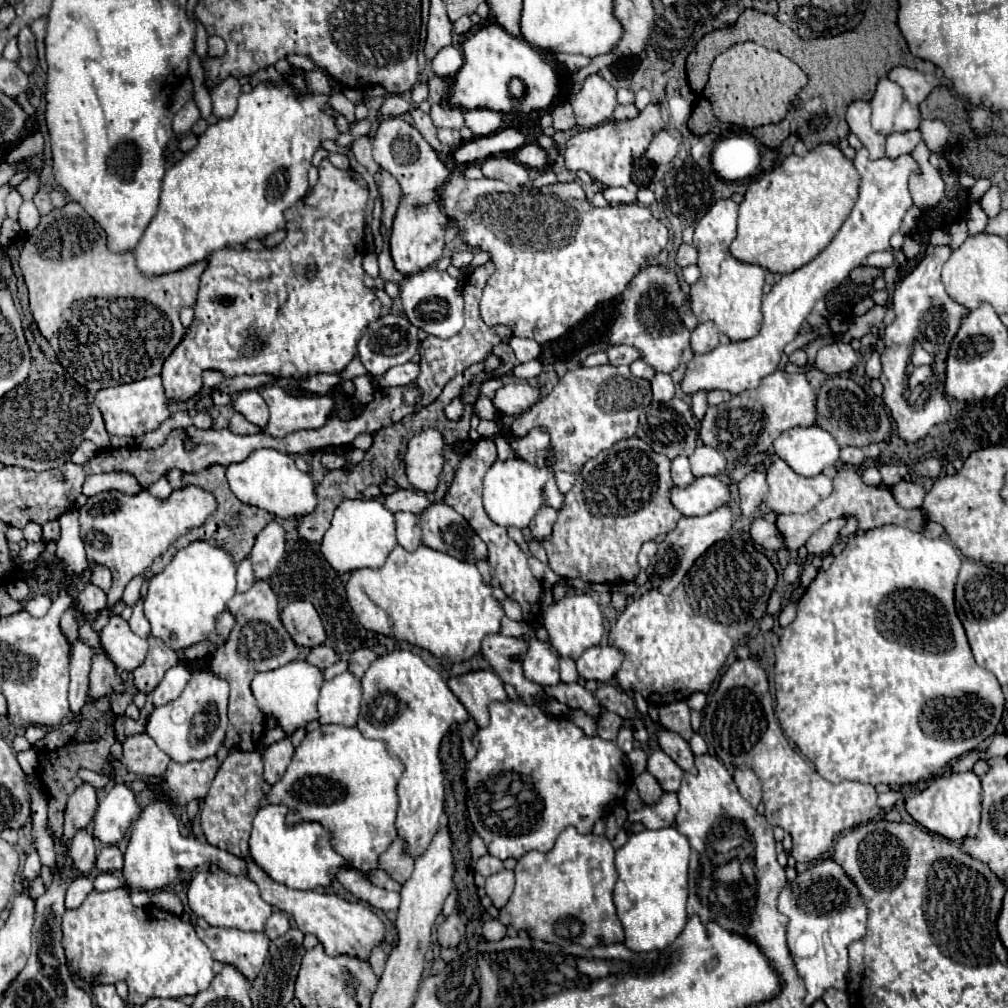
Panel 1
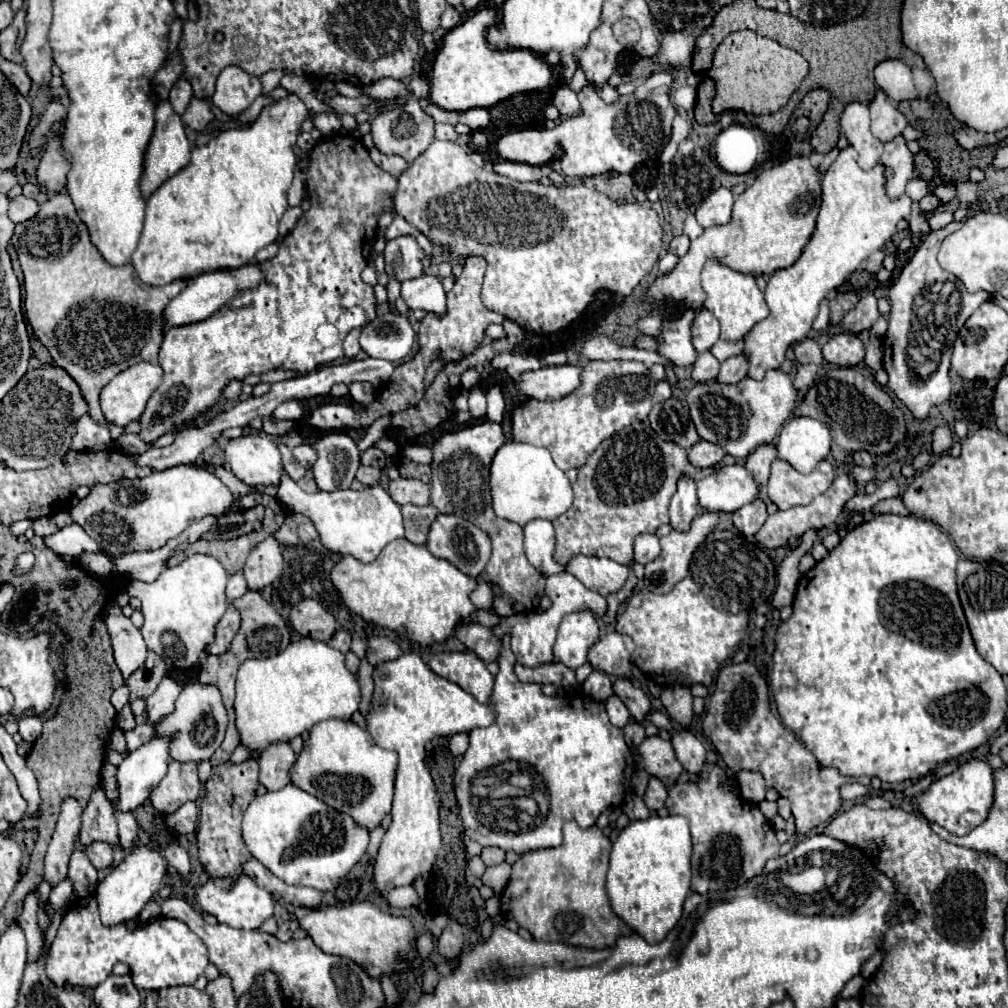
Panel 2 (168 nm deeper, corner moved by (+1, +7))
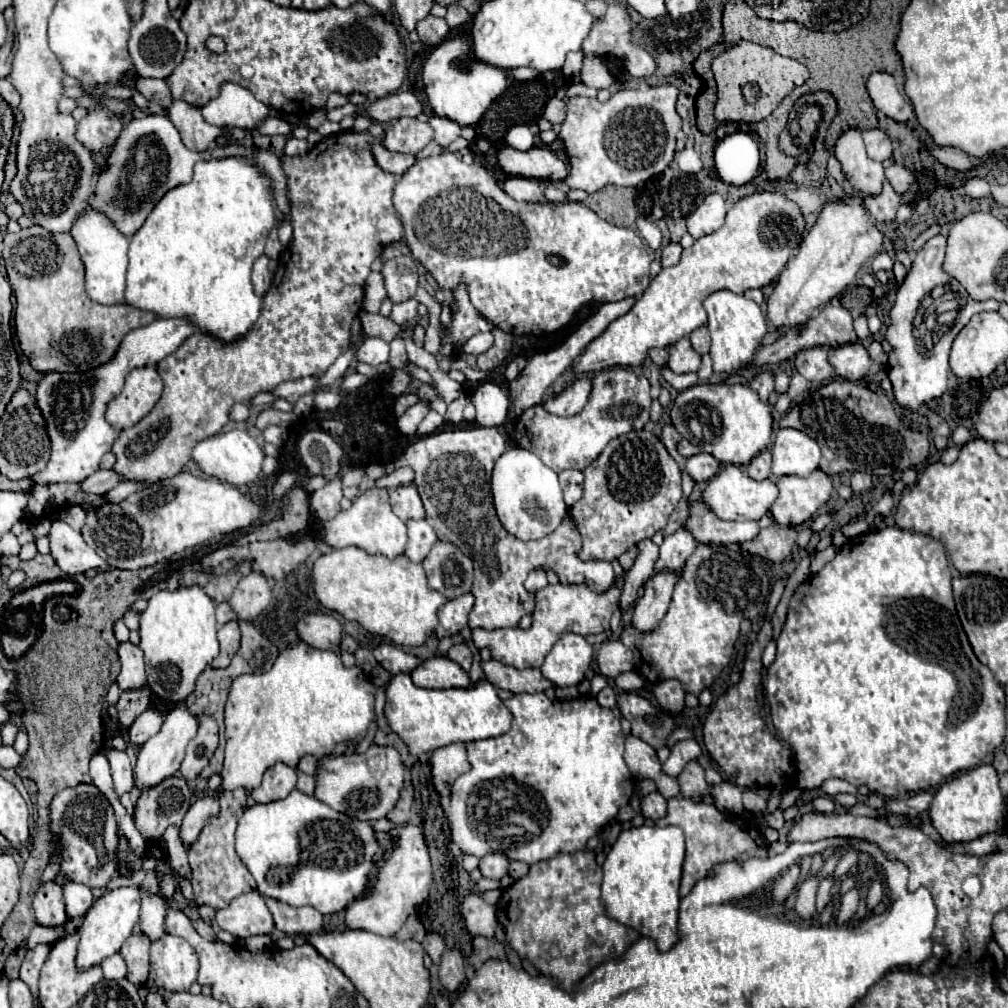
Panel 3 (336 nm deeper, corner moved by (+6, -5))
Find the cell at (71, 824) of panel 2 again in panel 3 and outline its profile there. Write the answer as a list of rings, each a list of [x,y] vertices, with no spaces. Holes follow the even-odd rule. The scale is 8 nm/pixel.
[[[58,882],[40,884],[34,896],[34,912],[40,926],[62,926],[68,916],[64,912],[64,898],[62,886]]]

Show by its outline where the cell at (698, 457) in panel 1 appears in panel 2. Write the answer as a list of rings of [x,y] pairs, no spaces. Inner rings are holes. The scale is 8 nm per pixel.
[[[699,440],[695,446],[691,446],[687,450],[687,456],[689,456],[689,462],[697,468],[709,468],[709,466],[717,466],[723,456],[725,456],[725,450],[713,442],[707,442],[707,440]]]

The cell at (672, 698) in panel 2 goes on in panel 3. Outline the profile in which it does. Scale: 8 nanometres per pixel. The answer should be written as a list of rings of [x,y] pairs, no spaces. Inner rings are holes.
[[[664,680],[656,684],[654,696],[658,704],[668,712],[680,712],[684,708],[684,690],[678,680]]]

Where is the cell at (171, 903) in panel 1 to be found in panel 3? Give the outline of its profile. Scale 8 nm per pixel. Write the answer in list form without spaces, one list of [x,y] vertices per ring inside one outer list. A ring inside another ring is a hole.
[[[136,932],[122,944],[122,950],[120,950],[128,966],[126,978],[136,986],[144,986],[148,980],[148,972],[150,972],[150,950],[148,948],[150,948],[150,940],[142,932]]]

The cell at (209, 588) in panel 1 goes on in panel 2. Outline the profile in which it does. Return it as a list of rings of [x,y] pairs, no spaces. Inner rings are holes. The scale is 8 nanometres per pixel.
[[[193,554],[175,568],[165,568],[151,584],[139,580],[129,582],[129,596],[141,600],[141,612],[145,616],[141,632],[147,648],[171,662],[169,668],[191,668],[205,646],[213,642],[213,628],[227,610],[227,580],[229,574],[217,558]]]

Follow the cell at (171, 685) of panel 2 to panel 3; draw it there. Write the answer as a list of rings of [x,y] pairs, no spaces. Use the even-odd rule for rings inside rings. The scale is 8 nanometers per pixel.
[[[148,708],[130,726],[130,730],[128,730],[128,742],[134,744],[134,746],[142,746],[150,736],[154,736],[162,728],[162,722],[164,722],[162,714],[156,712],[156,710],[152,710],[152,708]]]

